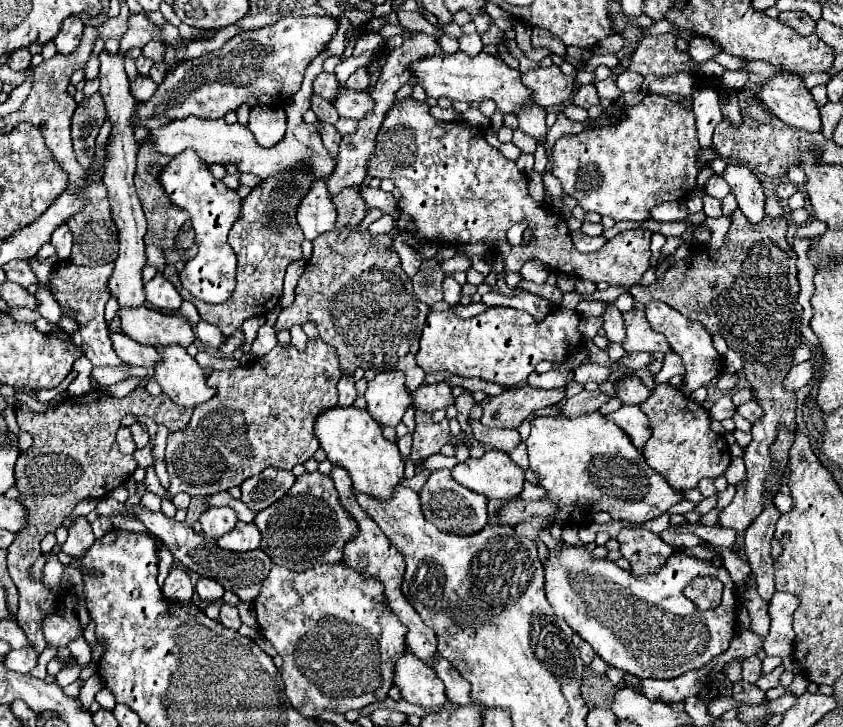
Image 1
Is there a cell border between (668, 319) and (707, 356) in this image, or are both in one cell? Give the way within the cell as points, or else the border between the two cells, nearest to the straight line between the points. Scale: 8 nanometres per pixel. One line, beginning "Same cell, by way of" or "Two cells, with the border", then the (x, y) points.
Same cell, by way of (688, 336)

